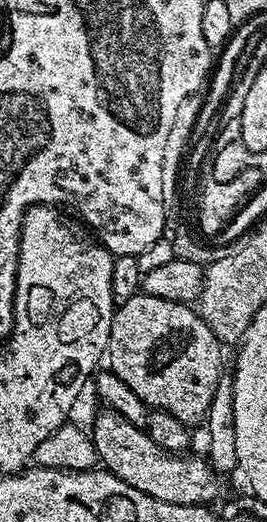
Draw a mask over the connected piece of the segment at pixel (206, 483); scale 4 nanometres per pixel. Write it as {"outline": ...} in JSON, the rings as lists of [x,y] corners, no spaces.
{"outline":[[[111,408],[98,410],[90,434],[95,456],[102,468],[129,483],[129,487],[145,491],[145,495],[153,499],[178,505],[207,505],[219,493],[220,478],[202,456],[187,457],[157,447],[157,443],[149,439],[146,428],[134,426],[124,415]]]}

